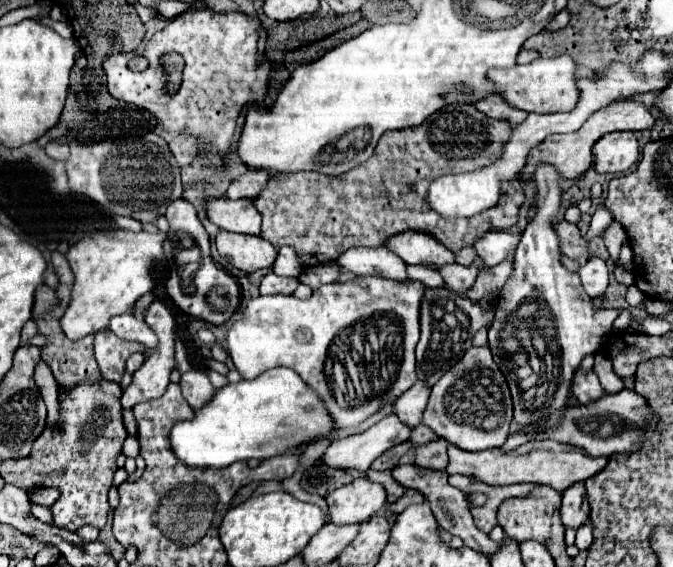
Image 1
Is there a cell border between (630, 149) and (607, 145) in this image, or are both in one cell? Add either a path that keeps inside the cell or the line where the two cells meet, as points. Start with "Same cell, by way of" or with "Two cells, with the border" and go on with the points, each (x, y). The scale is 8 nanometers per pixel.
Same cell, by way of (619, 150)

